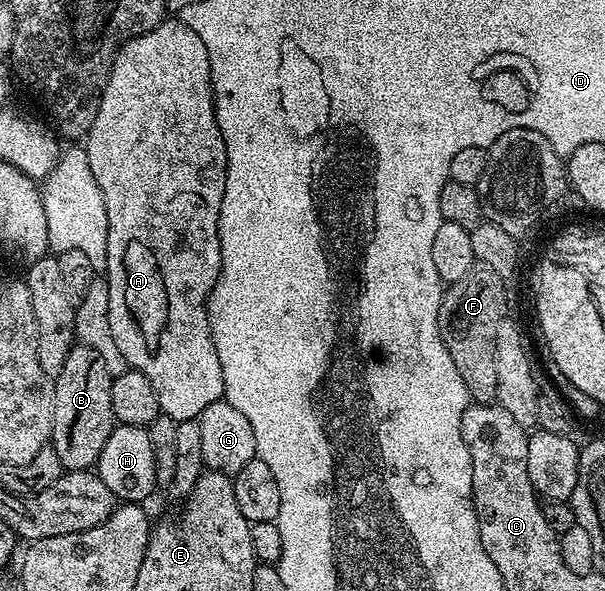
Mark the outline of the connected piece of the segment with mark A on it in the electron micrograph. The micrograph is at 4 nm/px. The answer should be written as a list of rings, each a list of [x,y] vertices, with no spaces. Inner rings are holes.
[[[164,19],[157,27],[131,37],[120,45],[115,61],[111,65],[107,85],[103,88],[97,119],[93,119],[93,127],[89,127],[87,132],[85,148],[89,159],[89,171],[93,171],[93,179],[97,179],[97,187],[101,191],[101,199],[105,199],[107,212],[105,280],[109,291],[109,330],[112,331],[113,342],[127,360],[128,366],[141,371],[141,375],[149,379],[153,387],[153,395],[157,395],[159,412],[169,415],[169,419],[177,423],[196,420],[201,415],[201,411],[209,407],[209,403],[223,397],[223,368],[221,359],[217,359],[217,347],[213,347],[207,314],[207,297],[217,283],[221,271],[219,212],[221,199],[225,195],[225,171],[227,170],[225,139],[221,139],[221,131],[217,127],[215,118],[215,96],[211,90],[209,51],[205,51],[205,43],[201,43],[197,31],[193,31],[182,19],[175,19],[175,21]]]

